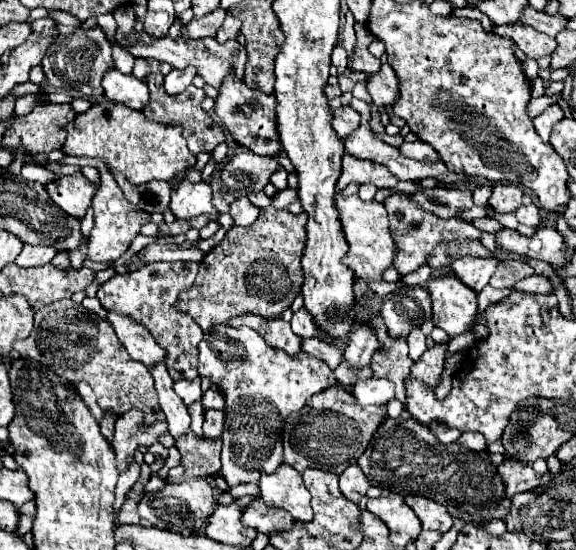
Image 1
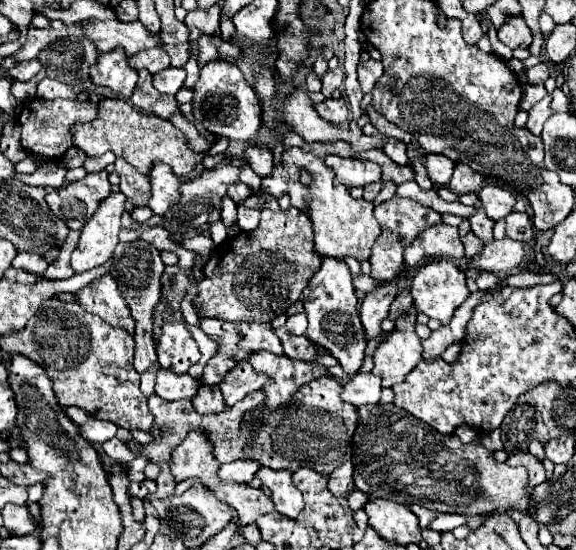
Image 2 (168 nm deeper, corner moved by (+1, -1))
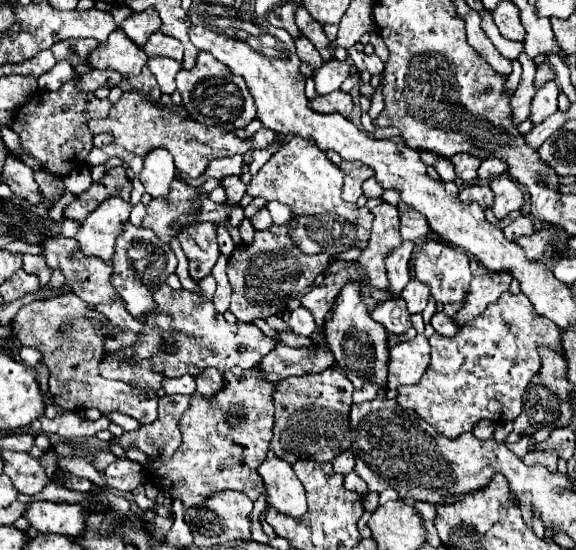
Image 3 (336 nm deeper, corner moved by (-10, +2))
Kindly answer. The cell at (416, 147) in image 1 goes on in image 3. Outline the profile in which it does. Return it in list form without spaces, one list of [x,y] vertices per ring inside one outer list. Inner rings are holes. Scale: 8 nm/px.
[[[460,154],[460,156],[454,156],[450,158],[454,168],[456,168],[456,176],[462,178],[464,182],[474,182],[476,180],[476,172],[478,172],[478,166],[480,166],[480,158],[476,156],[468,156],[468,154]]]

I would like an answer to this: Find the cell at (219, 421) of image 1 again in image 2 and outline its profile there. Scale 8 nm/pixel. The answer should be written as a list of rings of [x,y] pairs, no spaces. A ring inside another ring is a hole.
[[[217,385],[199,387],[199,395],[195,395],[191,403],[195,411],[201,415],[221,413],[221,409],[225,409],[225,401],[221,401],[221,391],[217,391]]]

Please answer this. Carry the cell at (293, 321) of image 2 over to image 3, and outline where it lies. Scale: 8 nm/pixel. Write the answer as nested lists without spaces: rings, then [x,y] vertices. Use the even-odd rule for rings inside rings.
[[[306,308],[292,310],[288,326],[292,328],[292,332],[296,332],[300,336],[312,336],[312,332],[316,330],[316,324],[312,324],[312,314]]]

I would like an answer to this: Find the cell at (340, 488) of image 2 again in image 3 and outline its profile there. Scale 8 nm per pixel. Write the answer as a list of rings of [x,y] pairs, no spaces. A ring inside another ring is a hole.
[[[350,450],[338,454],[338,456],[332,460],[332,466],[334,466],[334,470],[340,472],[340,474],[352,472],[352,470],[354,470],[354,454],[352,454]]]

